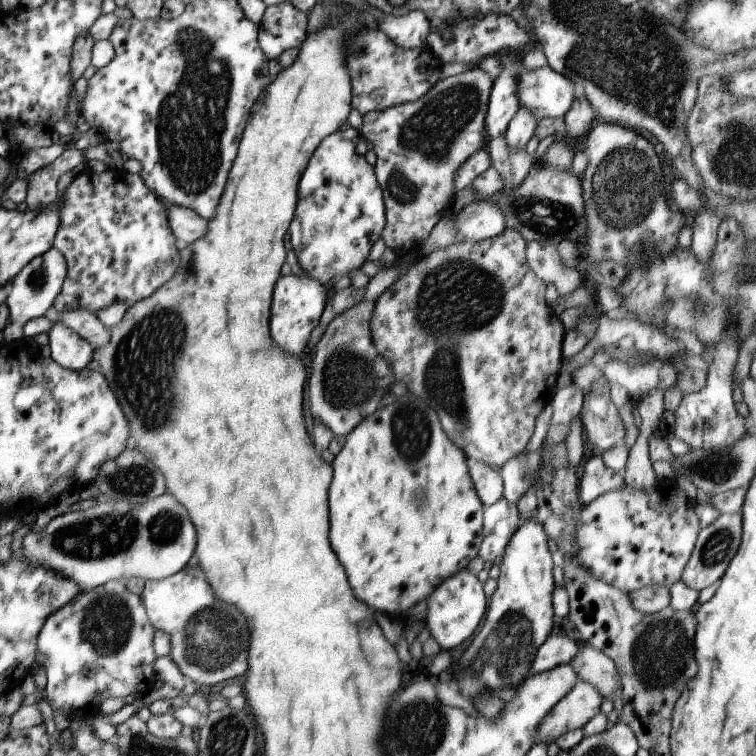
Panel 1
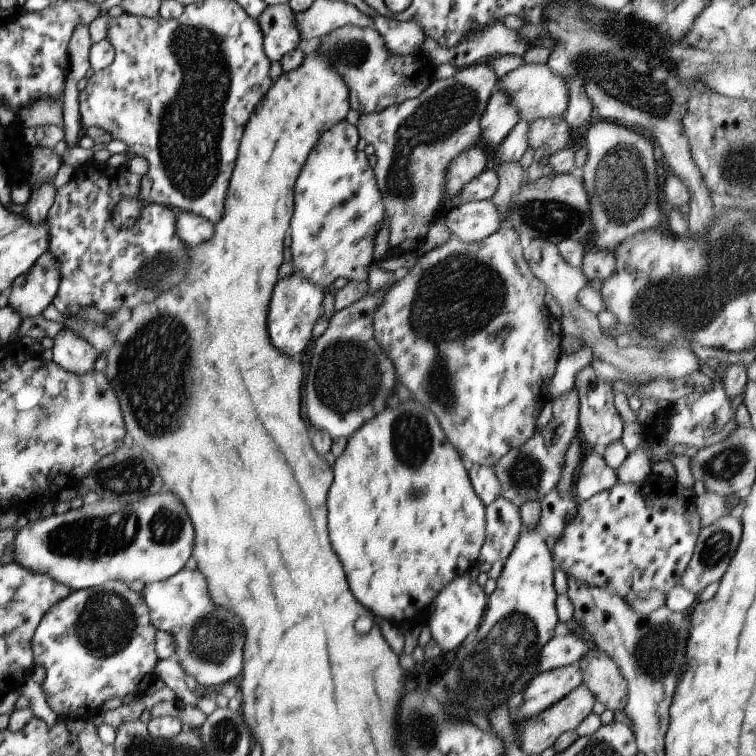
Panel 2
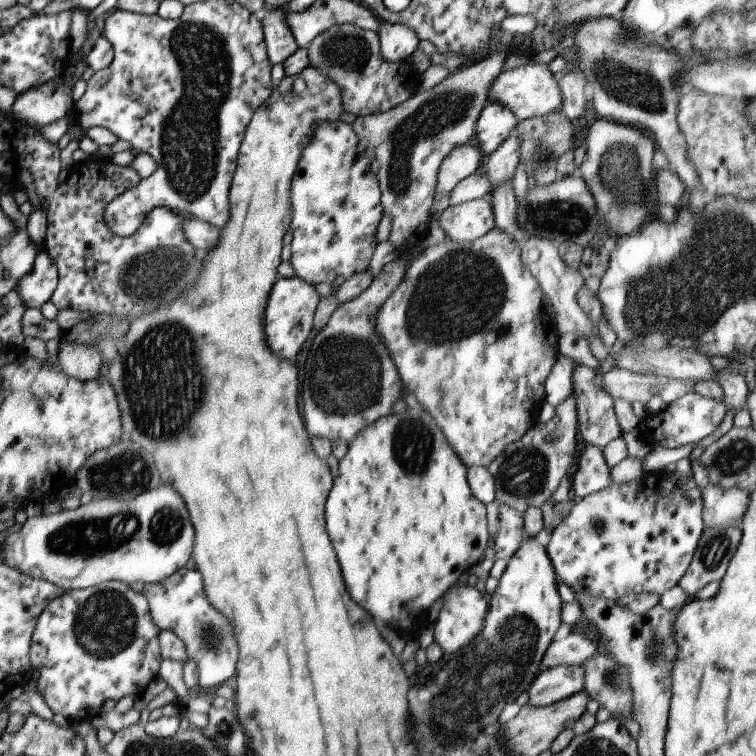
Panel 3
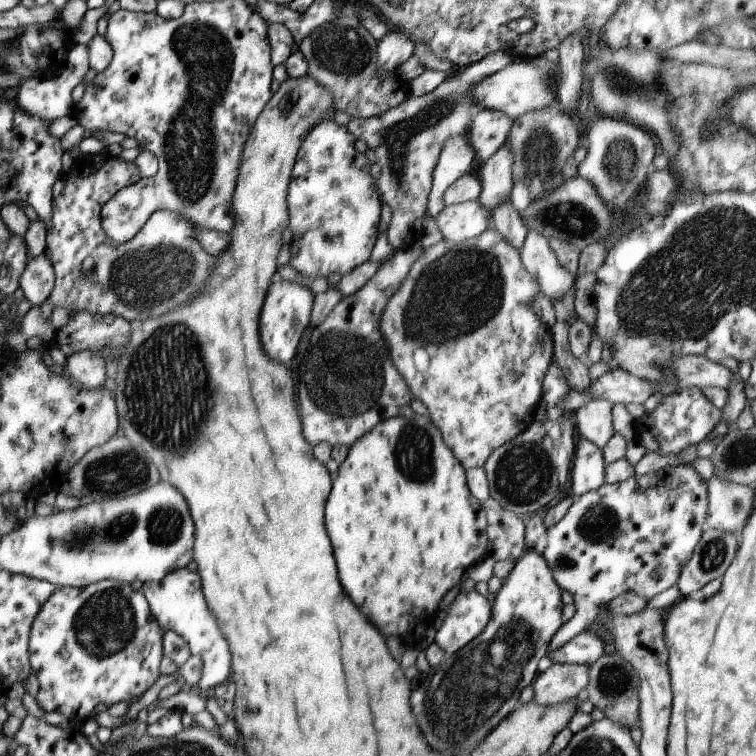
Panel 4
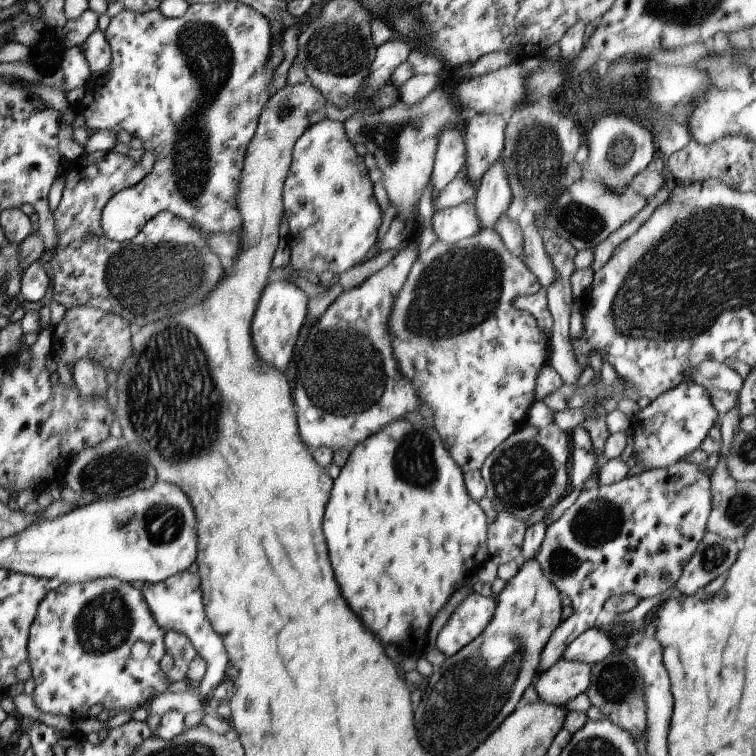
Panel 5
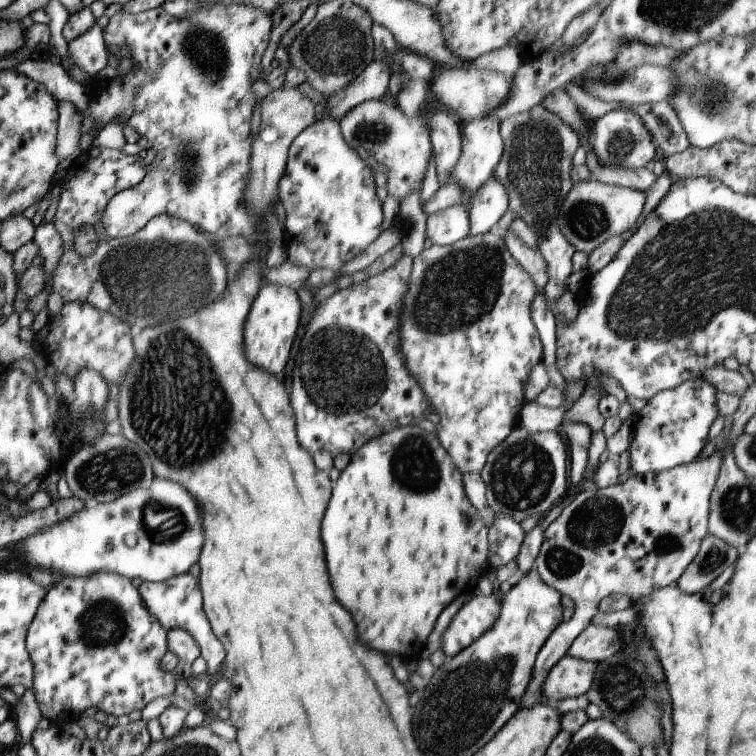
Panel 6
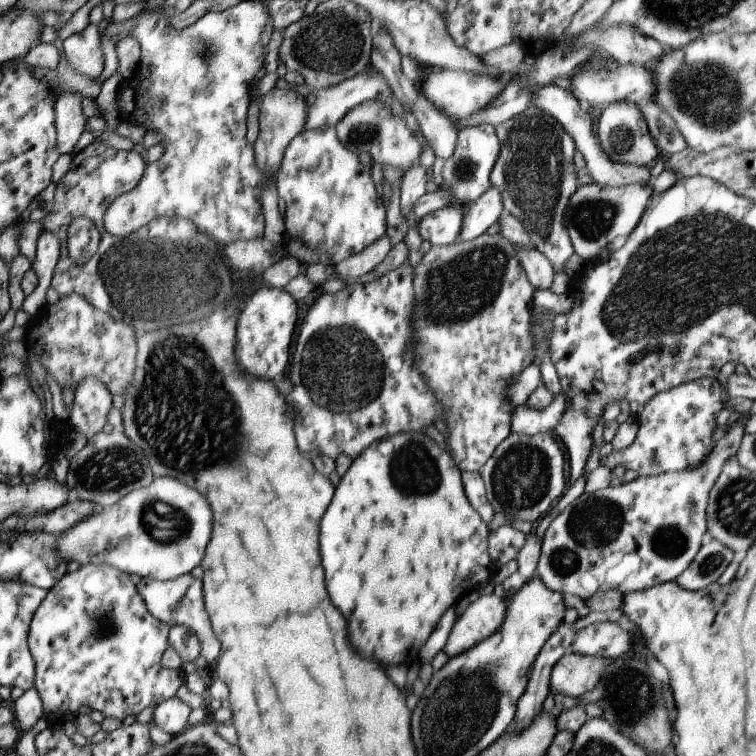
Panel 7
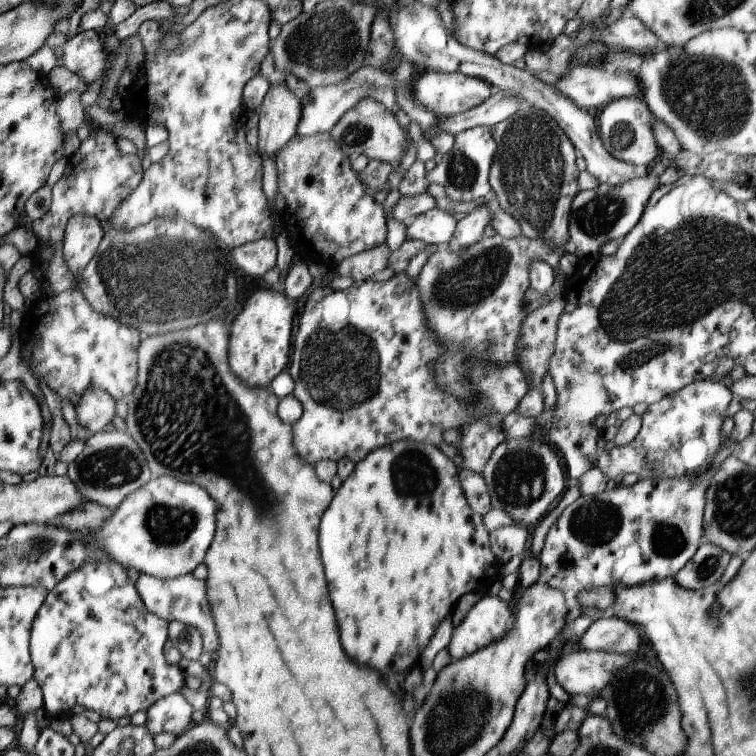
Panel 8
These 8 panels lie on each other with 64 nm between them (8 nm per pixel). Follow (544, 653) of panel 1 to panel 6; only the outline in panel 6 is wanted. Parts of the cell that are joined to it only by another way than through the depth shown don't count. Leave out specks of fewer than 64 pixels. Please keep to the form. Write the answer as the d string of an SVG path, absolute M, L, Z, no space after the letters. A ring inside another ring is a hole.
M589 624L569 646L567 656L589 660L599 664L605 658L611 658L623 650L621 638L615 632L615 628L605 628L605 626L595 626Z

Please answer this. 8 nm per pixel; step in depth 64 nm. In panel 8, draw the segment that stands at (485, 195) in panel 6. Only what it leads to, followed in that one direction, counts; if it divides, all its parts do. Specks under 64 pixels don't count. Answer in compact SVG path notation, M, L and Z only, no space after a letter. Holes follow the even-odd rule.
M491 204L479 206L469 216L459 220L455 226L455 232L447 242L447 252L455 254L479 242L483 238L483 228L489 224L489 220L491 220Z

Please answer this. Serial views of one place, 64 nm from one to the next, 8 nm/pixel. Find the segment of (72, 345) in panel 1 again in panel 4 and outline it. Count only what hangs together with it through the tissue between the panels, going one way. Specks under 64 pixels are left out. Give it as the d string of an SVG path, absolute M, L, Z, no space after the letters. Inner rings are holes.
M81 352L81 354L69 356L67 372L69 372L69 378L77 380L87 392L101 388L107 378L105 376L105 360L91 352Z

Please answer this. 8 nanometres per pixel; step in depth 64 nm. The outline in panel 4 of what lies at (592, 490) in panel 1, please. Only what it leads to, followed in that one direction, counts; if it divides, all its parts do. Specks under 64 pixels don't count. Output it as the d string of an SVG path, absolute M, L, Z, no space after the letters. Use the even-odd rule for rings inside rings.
M587 438L577 440L575 452L573 452L573 462L571 462L571 472L569 472L569 482L571 482L571 492L575 498L583 496L589 490L597 490L605 484L605 462L603 462L603 452L597 448L593 442Z

